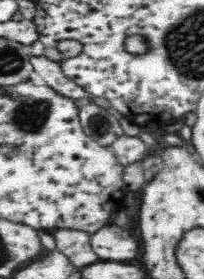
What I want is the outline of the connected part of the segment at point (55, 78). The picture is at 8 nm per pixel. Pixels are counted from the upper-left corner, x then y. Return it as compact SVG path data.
M44 55L30 57L33 64L33 70L38 72L38 76L46 82L46 86L55 90L58 94L66 96L70 99L94 97L88 94L81 86L78 86L72 79L68 78L57 62L52 62Z

